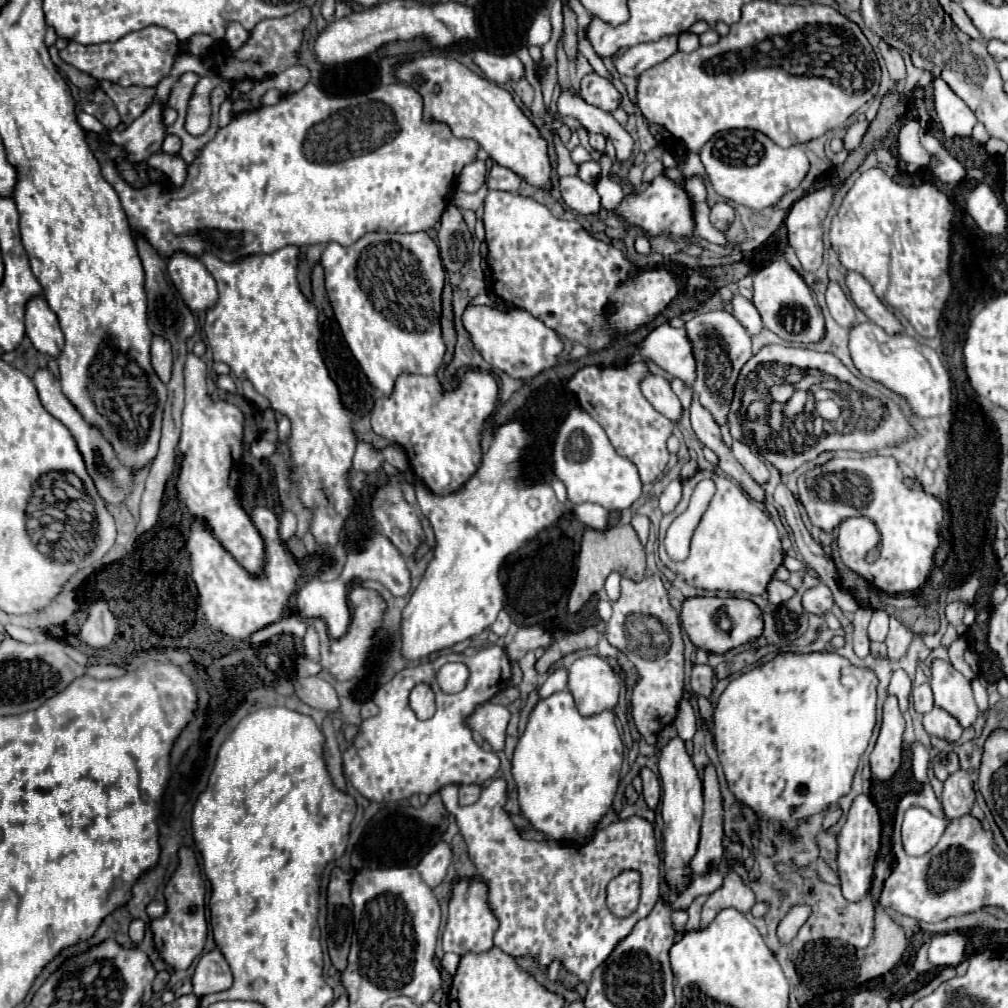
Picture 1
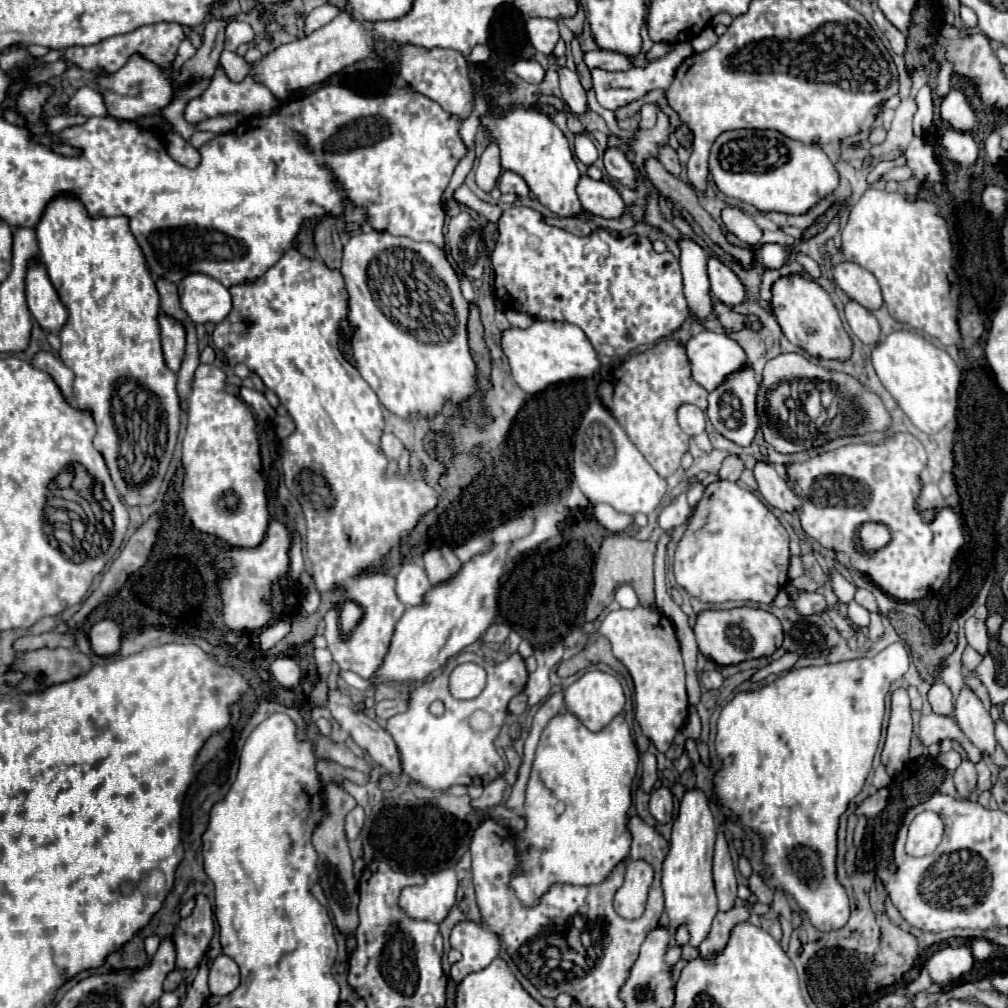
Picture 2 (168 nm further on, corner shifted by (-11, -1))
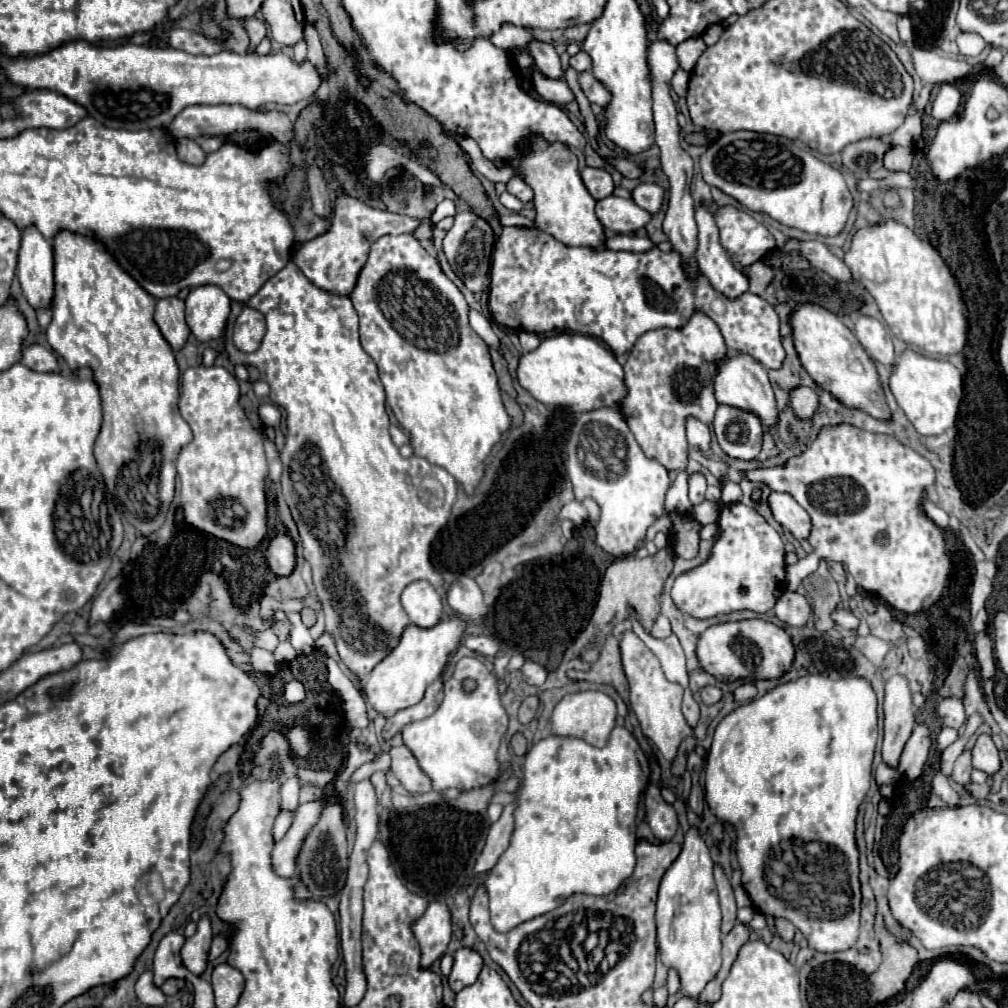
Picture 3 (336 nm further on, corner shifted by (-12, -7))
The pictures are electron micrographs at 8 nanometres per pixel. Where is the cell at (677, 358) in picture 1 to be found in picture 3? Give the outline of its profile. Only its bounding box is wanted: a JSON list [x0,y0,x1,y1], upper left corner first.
[713,352,777,426]

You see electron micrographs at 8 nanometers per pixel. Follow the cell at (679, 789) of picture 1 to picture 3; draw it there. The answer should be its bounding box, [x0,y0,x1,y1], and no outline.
[655,826,721,996]

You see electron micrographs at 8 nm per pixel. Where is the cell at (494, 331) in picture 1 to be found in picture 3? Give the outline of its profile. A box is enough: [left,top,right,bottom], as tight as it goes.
[517,332,627,412]

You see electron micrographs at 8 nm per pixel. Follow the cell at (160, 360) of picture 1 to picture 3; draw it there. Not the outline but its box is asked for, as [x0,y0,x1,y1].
[155,298,191,352]

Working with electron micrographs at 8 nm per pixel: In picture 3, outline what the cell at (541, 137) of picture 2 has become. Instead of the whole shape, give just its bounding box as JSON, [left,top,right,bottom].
[509,134,603,246]

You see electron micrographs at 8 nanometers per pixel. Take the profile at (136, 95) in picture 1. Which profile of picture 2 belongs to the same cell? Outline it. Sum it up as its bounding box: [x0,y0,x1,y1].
[174,38,196,72]

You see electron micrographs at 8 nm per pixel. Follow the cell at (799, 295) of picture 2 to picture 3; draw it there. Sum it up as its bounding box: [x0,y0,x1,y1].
[789,304,889,418]

